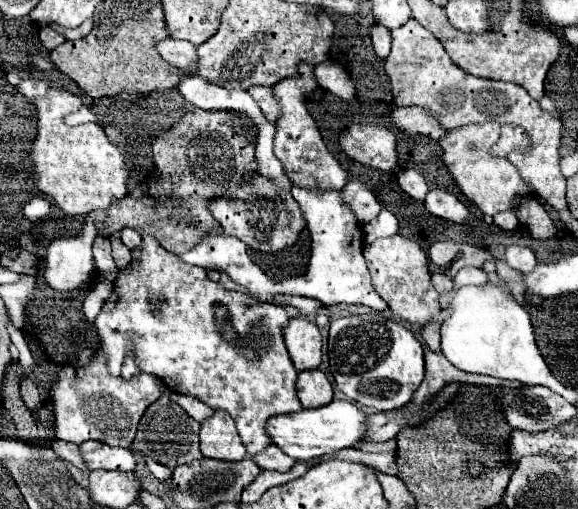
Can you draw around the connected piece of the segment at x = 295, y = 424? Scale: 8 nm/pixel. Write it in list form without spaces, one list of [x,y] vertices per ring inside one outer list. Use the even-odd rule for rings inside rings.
[[[334,400],[324,408],[302,410],[286,416],[274,416],[272,420],[268,420],[268,434],[272,434],[272,442],[296,460],[312,460],[342,448],[356,446],[364,440],[366,430],[366,414],[356,404],[346,400]]]

